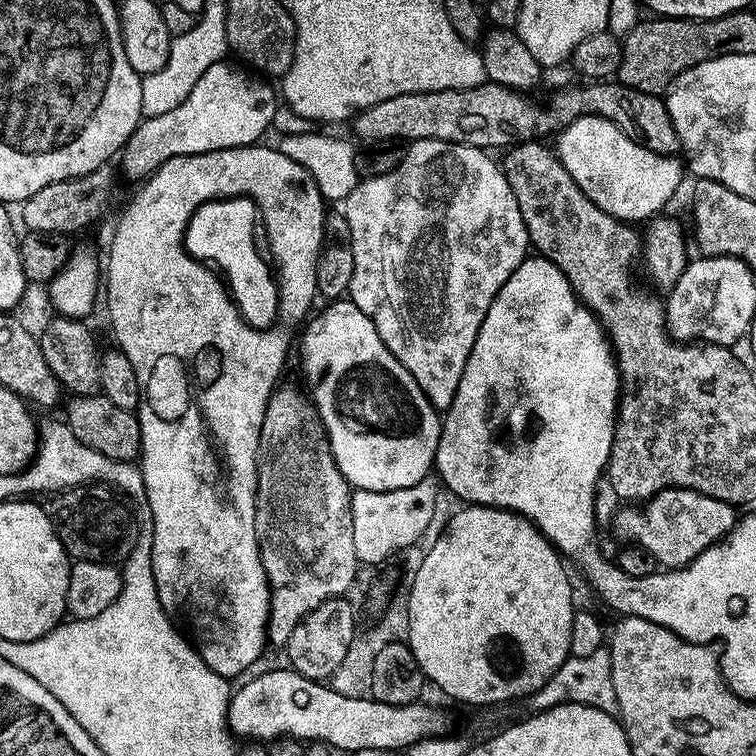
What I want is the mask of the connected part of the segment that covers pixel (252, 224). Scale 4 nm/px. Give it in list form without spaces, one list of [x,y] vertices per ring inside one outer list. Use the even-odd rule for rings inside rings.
[[[232,197],[229,200],[212,200],[200,206],[188,220],[184,247],[197,260],[214,265],[223,274],[245,323],[263,330],[271,327],[277,319],[279,287],[267,259],[258,252],[256,232],[258,236],[258,213],[251,199]],[[252,308],[268,308],[268,312],[252,316]]]

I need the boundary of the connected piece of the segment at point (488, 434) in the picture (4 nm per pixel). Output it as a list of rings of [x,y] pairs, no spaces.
[[[539,254],[529,255],[520,263],[518,270],[510,274],[502,290],[498,290],[494,302],[490,302],[486,318],[482,318],[478,338],[474,338],[474,346],[470,350],[470,356],[466,358],[452,405],[442,416],[434,472],[439,483],[443,487],[445,484],[465,505],[481,504],[491,508],[504,508],[508,512],[517,512],[519,516],[524,516],[552,543],[557,552],[563,554],[569,561],[572,559],[580,567],[581,574],[588,579],[589,586],[600,595],[600,600],[606,607],[613,608],[620,616],[642,618],[646,612],[644,608],[640,608],[641,581],[630,578],[630,574],[621,570],[609,557],[607,560],[606,557],[600,556],[598,549],[592,548],[592,539],[596,536],[596,483],[602,480],[608,466],[620,407],[620,390],[620,370],[616,366],[616,357],[608,333],[600,325],[596,315],[576,299],[570,282],[562,274],[562,270],[554,266],[554,262]]]

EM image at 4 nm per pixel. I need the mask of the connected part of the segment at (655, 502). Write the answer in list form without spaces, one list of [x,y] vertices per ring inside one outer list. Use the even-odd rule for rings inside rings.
[[[663,488],[640,506],[620,506],[612,528],[620,542],[641,544],[654,554],[657,565],[665,569],[685,568],[711,544],[717,544],[731,532],[738,519],[735,507],[718,498],[696,492],[693,488]]]

